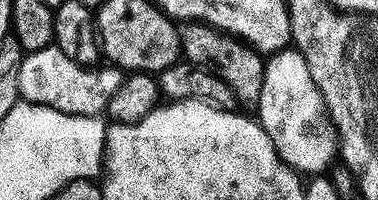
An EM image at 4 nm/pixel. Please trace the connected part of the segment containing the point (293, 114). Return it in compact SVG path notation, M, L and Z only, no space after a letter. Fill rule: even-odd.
M296 49L283 50L266 61L259 121L283 161L298 174L325 176L334 169L341 152L337 126L329 115L323 92L319 92L319 84L311 76L311 68L307 68L307 60Z

